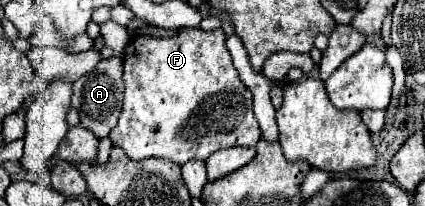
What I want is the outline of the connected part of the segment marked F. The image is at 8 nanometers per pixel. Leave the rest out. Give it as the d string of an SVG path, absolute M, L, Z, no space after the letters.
M184 28L180 30L176 36L172 38L152 38L152 36L134 36L126 48L126 56L124 56L124 106L122 106L122 114L118 118L116 128L110 130L110 140L112 144L120 146L126 156L130 160L144 160L144 158L166 158L172 160L176 164L186 164L188 160L196 158L196 160L206 160L210 154L214 154L216 150L222 148L230 148L230 146L250 146L256 148L258 144L258 122L254 122L254 114L252 114L252 106L250 106L250 90L246 90L244 82L238 78L238 72L234 70L230 52L226 48L226 34L222 32L222 28L218 30L210 30L204 32L200 28Z

